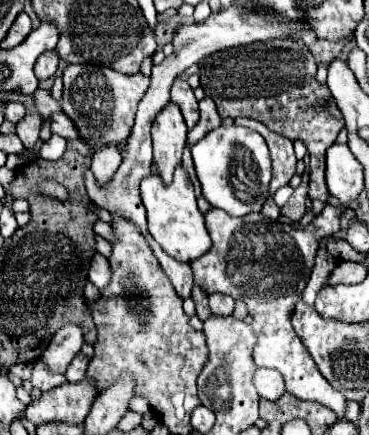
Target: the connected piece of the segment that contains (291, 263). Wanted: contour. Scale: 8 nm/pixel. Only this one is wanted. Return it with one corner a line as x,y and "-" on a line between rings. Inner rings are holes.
326,205
324,211
312,223
308,223
308,227
294,229
292,225
286,225
280,221
270,221
262,213
248,213
244,217
230,217
222,209
210,209
206,213
206,229
208,229
214,245
206,255
202,255
200,259
196,259
192,263
196,285
202,287
206,293
230,295
230,297
242,299
246,303
248,315
252,317
252,329
256,333
256,345
254,345
256,365
258,367
272,367
272,369
280,371
288,393
296,395
302,401
322,403
322,405
330,407
338,417
344,417
346,399
342,399
342,395
338,395
338,391
334,391
334,387
330,387
330,383
326,383
326,379
320,375
308,349
302,345
300,337
292,329
290,317
292,317
292,311
294,311
298,297
302,295
302,291
306,287
306,279
310,277
314,257
320,247
320,239
340,231
340,213
342,211
344,209
336,209
336,207

